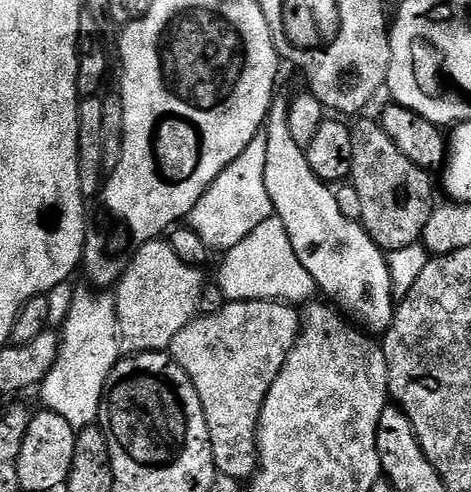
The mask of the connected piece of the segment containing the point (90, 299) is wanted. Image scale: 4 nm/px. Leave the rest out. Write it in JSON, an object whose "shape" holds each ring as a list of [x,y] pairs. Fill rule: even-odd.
{"shape":[[[86,290],[75,292],[69,317],[61,328],[57,361],[41,384],[42,406],[65,417],[65,421],[69,421],[69,425],[76,429],[90,427],[98,420],[99,404],[103,402],[105,394],[105,381],[121,358],[114,294]]]}

